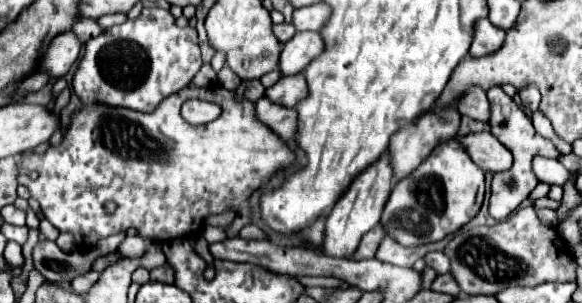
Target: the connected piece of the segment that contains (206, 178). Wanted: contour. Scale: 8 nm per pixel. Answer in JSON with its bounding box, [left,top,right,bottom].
[20,83,296,247]

